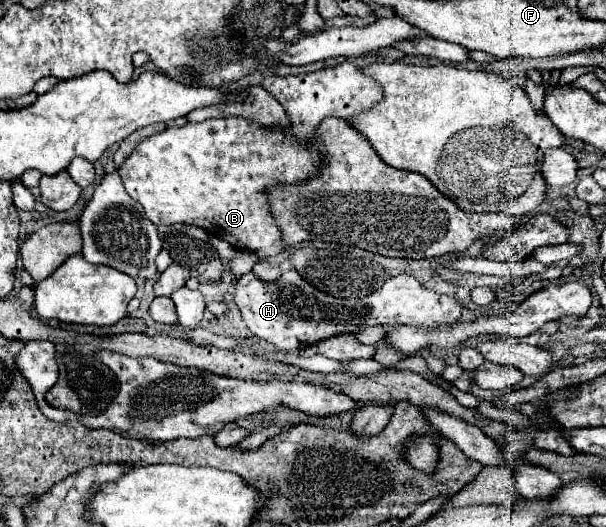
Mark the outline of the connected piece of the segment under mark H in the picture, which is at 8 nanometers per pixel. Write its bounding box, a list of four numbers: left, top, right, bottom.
[235,269,463,351]

